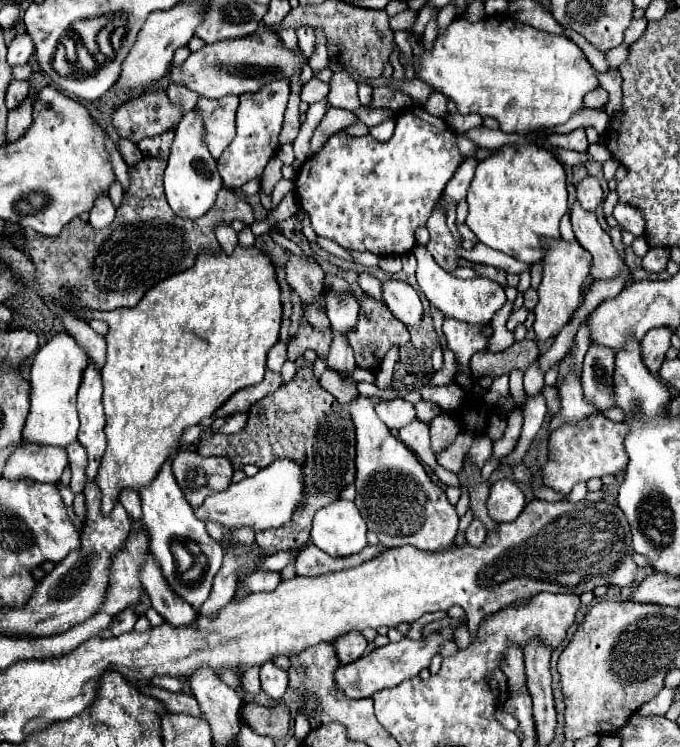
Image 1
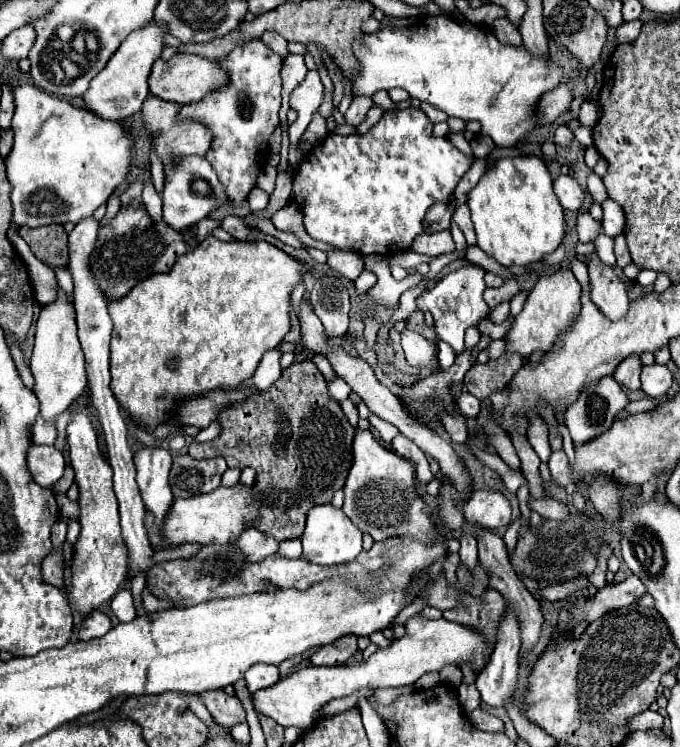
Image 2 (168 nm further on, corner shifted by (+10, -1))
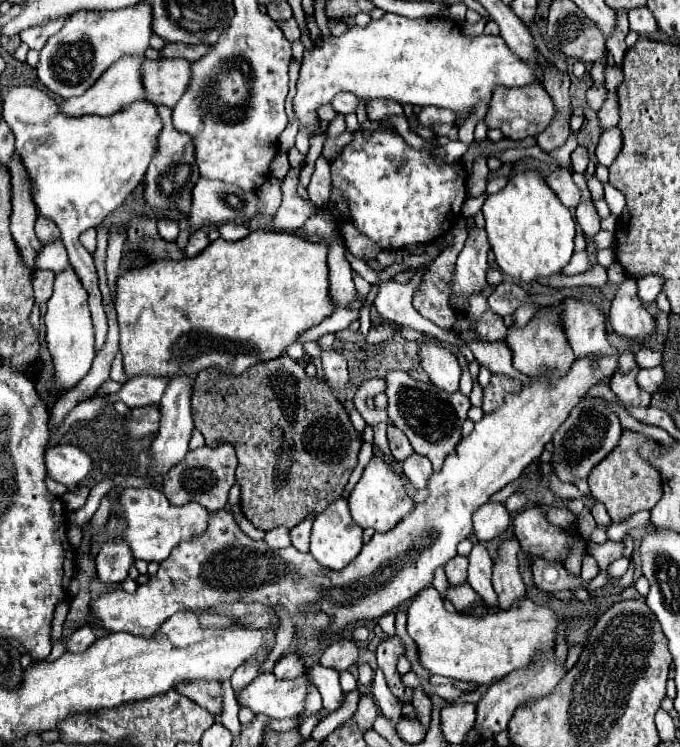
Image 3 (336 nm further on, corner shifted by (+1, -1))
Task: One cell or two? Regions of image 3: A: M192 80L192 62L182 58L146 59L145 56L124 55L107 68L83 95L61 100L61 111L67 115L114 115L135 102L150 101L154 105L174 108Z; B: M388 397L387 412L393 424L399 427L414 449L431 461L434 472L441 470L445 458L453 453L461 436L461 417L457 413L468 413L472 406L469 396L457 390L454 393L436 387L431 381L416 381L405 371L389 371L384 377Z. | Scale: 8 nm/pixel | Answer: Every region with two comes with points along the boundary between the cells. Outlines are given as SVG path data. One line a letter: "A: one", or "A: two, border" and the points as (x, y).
A: two, border (146, 59), (141, 65), (140, 71), (147, 99)
B: one

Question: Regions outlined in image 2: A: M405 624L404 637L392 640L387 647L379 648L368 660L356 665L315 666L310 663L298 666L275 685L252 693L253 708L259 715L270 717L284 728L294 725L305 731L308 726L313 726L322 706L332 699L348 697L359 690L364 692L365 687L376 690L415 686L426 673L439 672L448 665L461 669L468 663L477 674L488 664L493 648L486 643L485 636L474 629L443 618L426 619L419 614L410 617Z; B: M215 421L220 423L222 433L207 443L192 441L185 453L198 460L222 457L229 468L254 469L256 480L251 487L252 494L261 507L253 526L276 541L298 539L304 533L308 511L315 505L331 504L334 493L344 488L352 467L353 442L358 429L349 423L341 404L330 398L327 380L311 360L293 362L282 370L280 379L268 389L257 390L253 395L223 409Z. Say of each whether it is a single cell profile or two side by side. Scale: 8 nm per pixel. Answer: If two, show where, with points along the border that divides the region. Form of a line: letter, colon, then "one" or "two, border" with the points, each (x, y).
A: one
B: one

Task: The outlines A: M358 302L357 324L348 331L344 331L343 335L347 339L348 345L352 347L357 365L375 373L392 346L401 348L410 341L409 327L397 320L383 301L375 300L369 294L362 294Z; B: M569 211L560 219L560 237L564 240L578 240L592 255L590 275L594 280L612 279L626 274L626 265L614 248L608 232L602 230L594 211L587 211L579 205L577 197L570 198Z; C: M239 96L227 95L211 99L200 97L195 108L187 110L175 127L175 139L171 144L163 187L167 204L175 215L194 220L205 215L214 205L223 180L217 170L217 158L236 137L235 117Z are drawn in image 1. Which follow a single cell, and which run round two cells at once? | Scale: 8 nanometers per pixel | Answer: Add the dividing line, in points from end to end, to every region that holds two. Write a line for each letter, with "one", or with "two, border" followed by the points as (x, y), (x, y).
A: one
B: two, border (569, 211), (570, 225), (575, 238)
C: two, border (196, 106), (202, 117), (202, 125), (205, 128), (205, 145), (209, 153), (216, 159)

